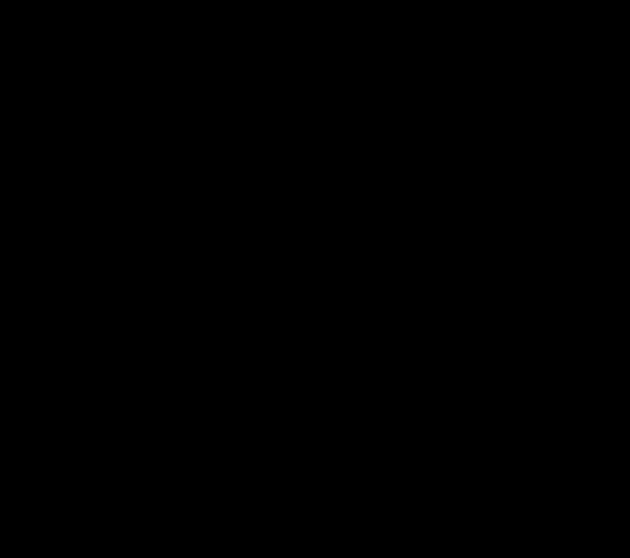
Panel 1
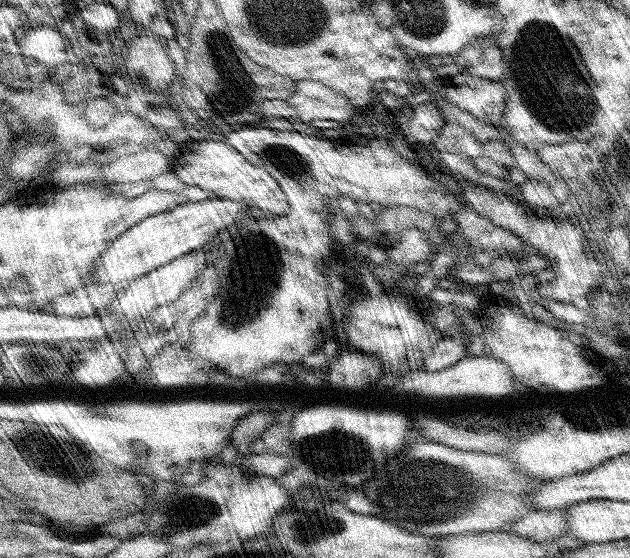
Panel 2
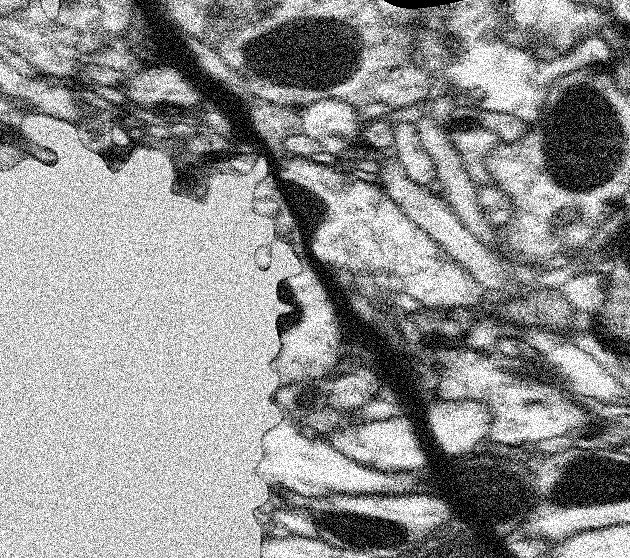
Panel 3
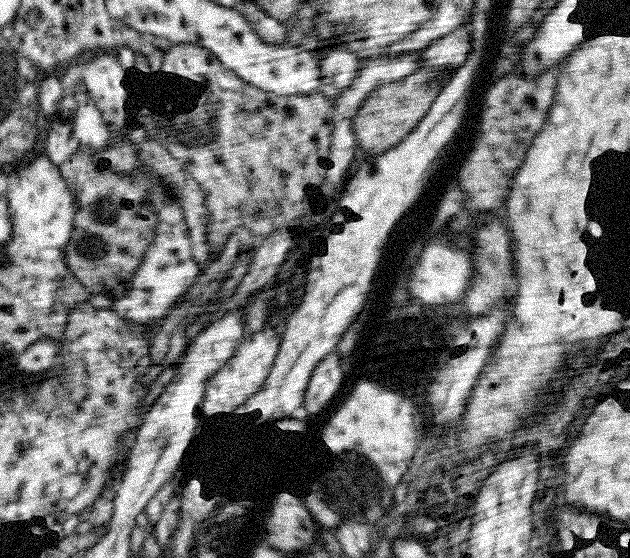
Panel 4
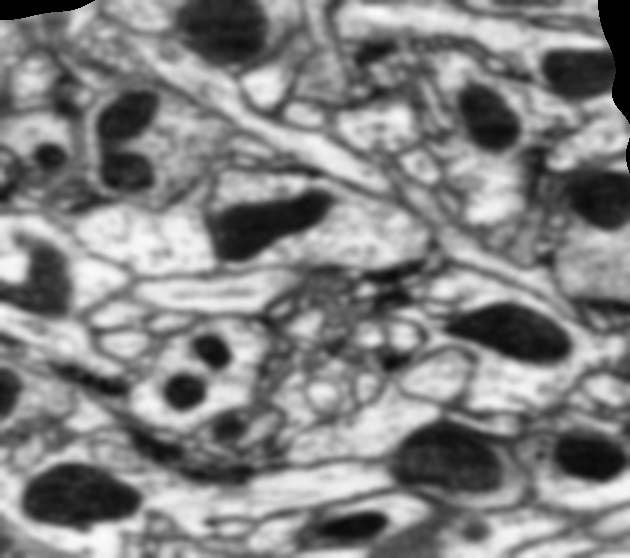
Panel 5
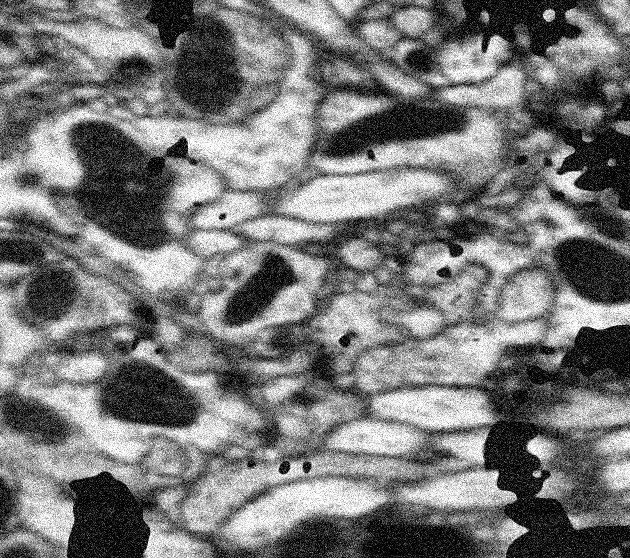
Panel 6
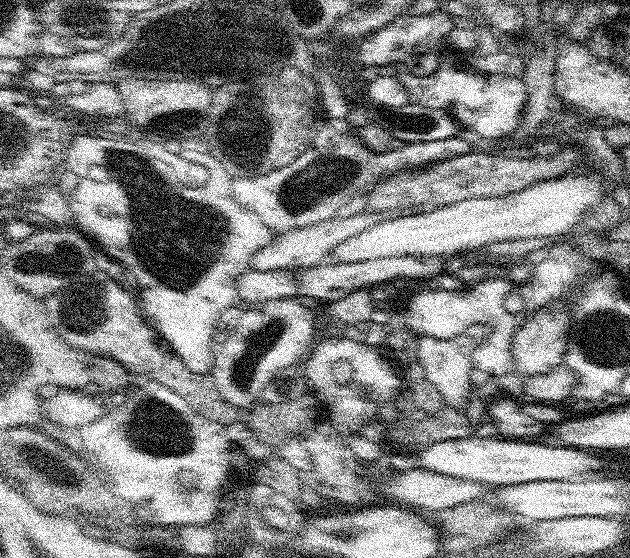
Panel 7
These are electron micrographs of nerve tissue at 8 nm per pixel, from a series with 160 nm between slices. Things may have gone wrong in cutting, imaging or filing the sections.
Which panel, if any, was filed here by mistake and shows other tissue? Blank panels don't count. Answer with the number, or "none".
4

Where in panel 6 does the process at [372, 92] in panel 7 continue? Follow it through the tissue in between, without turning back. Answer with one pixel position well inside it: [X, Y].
[381, 34]

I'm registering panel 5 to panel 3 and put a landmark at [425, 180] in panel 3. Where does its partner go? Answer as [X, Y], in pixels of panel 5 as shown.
[365, 160]

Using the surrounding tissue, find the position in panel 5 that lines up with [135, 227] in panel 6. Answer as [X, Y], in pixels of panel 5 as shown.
[73, 320]

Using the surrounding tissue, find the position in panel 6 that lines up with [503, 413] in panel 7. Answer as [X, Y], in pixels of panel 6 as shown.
[500, 354]

